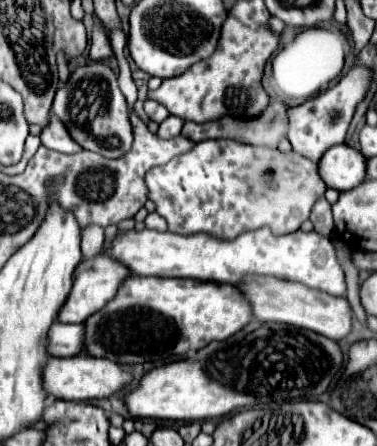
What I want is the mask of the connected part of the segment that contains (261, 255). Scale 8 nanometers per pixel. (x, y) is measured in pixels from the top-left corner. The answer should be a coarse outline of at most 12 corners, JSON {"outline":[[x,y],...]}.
{"outline":[[145,228],[103,254],[139,276],[235,286],[269,274],[345,296],[329,238],[259,228],[227,242]]}

